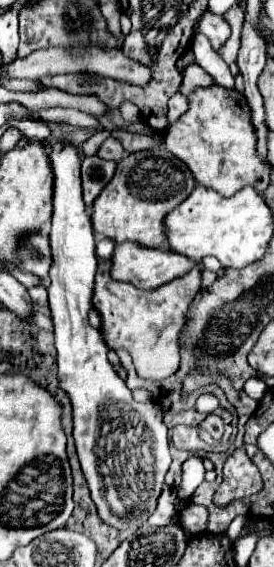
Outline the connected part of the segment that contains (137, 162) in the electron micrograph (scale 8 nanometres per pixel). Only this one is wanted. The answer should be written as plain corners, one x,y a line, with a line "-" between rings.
165,148
127,154
115,170
113,180
93,202
93,230
105,238
121,242
137,242
145,248
165,248
167,236
163,218
179,206
195,188
195,180
187,166

